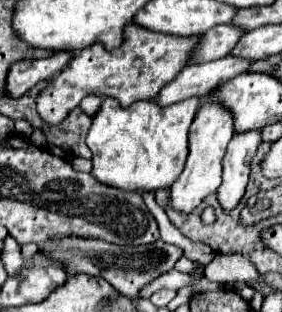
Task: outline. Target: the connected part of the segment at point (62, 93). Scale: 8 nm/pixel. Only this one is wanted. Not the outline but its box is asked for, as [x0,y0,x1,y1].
[37,23,199,125]

